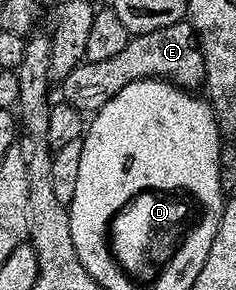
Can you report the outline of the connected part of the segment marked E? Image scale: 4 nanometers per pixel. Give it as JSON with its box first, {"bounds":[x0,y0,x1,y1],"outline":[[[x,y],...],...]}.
{"bounds":[61,20,205,115],"outline":[[[189,20],[180,23],[172,23],[172,27],[160,27],[160,31],[148,31],[131,36],[130,42],[112,59],[100,59],[99,61],[83,60],[81,65],[68,74],[67,77],[61,78],[62,93],[65,104],[76,107],[84,115],[93,115],[106,106],[109,101],[124,87],[128,87],[134,81],[144,81],[147,79],[161,79],[171,82],[178,86],[179,89],[187,91],[197,90],[203,84],[205,79],[205,61],[199,45],[198,36]]]}

